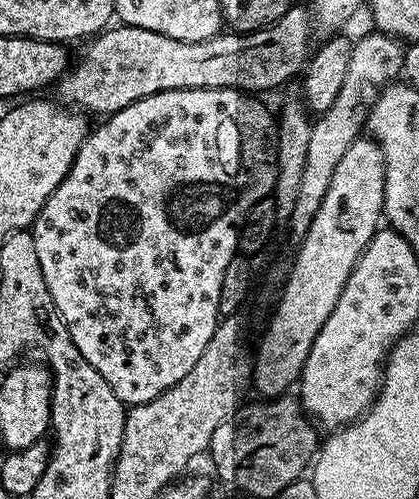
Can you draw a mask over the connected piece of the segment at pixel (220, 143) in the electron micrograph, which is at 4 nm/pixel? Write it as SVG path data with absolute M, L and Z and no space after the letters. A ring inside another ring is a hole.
M233 87L175 89L143 97L123 110L116 111L114 115L98 122L101 124L98 127L96 124L86 135L59 189L51 193L33 223L31 230L35 241L35 257L39 257L43 281L47 281L51 301L55 301L55 309L59 309L63 317L67 333L71 333L71 341L75 341L75 349L79 349L79 353L87 357L99 377L103 377L103 381L111 385L115 397L119 397L126 405L151 401L159 393L187 377L187 373L195 369L195 361L199 361L203 349L207 349L207 341L211 341L215 333L219 322L219 289L223 289L223 273L227 270L227 265L231 265L233 256L238 254L237 234L241 231L241 223L250 209L260 199L266 198L277 183L273 152L275 115L257 99L260 98L244 91L236 91Z

